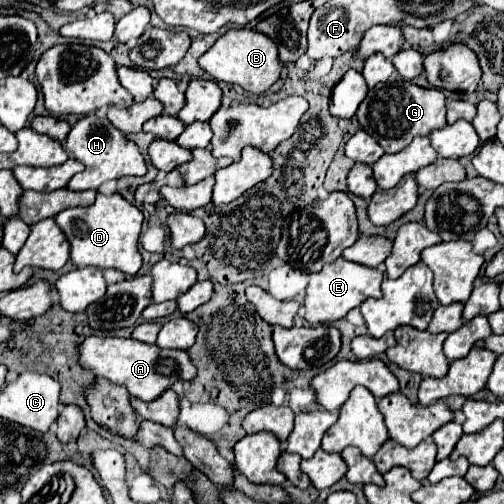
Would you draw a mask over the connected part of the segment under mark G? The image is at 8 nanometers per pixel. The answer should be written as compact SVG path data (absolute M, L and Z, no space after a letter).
M393 78L367 92L367 98L361 102L361 106L357 110L357 120L359 120L361 128L367 134L371 134L387 154L395 154L395 152L403 150L415 136L429 136L433 130L445 126L445 96L437 88L421 88L403 78Z

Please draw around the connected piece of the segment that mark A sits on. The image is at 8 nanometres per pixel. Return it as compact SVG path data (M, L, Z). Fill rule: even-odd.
M89 336L79 346L81 366L95 372L97 378L107 378L119 386L125 386L131 396L145 402L153 402L165 390L169 390L177 380L193 380L197 368L193 366L185 350L163 350L155 344L141 344L131 338L97 338Z

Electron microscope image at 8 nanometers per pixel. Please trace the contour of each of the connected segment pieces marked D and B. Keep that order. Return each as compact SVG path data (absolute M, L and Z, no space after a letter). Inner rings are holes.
M97 194L95 204L87 208L67 208L55 216L55 222L65 232L71 244L71 262L75 266L115 268L129 276L137 276L141 268L141 254L137 250L137 238L141 232L143 214L137 206L129 204L121 194L105 196Z
M227 30L201 58L199 66L217 82L239 84L251 94L265 94L279 78L281 62L277 58L277 46L257 30Z

